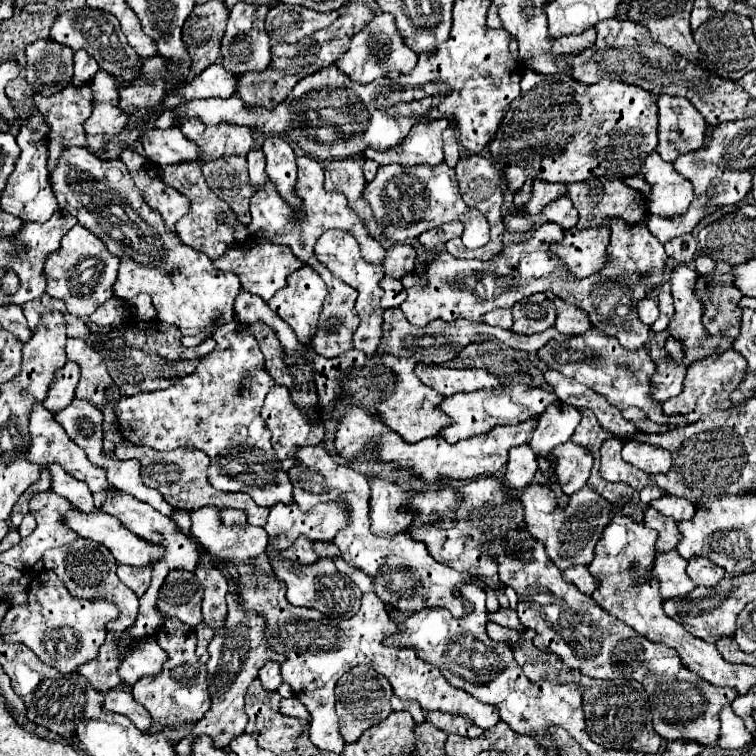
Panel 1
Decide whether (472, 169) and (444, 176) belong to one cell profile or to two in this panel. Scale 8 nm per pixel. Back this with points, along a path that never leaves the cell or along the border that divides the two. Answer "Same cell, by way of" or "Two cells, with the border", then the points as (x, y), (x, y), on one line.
Two cells, with the border (454, 168), (463, 201), (485, 215), (490, 225), (489, 242), (480, 249), (469, 249), (460, 237)

